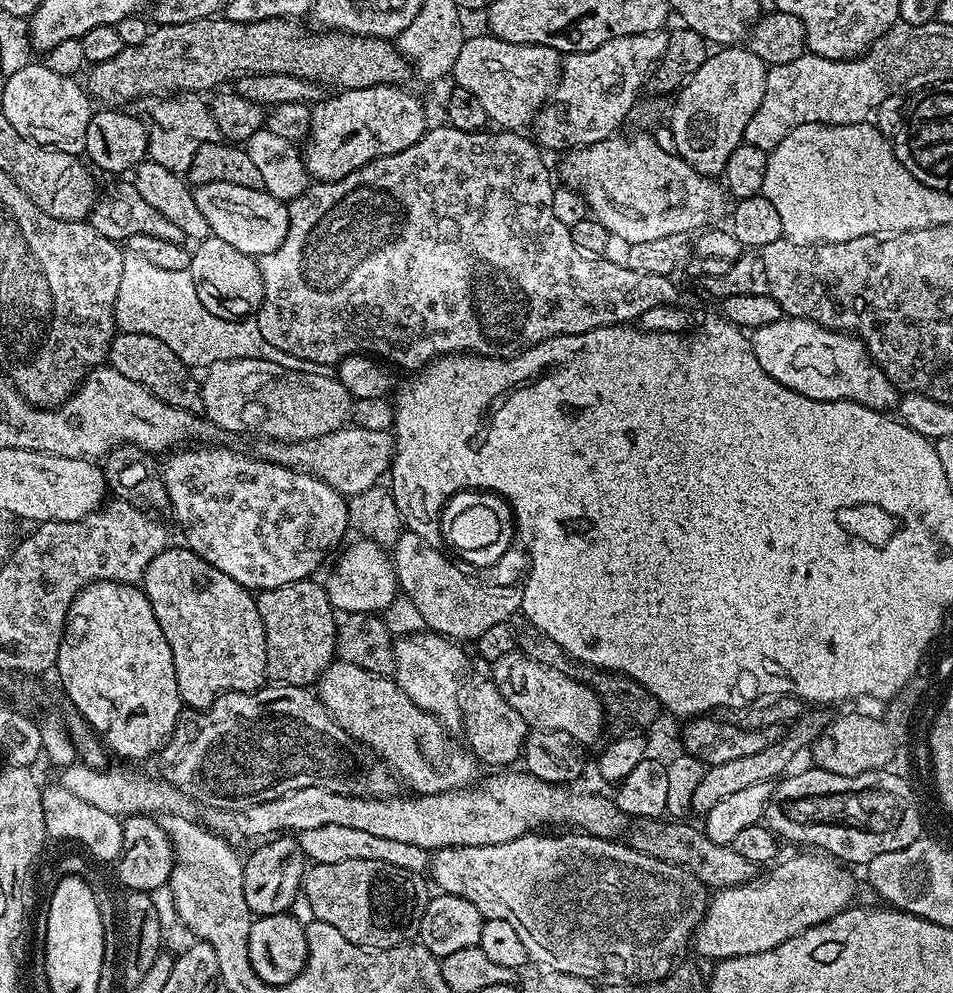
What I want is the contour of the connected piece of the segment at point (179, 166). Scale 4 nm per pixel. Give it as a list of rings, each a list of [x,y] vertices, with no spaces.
[[[195,92],[165,94],[144,106],[143,115],[146,117],[148,129],[147,159],[158,162],[158,166],[166,166],[166,170],[187,173],[194,158],[194,150],[198,150],[198,146],[222,140],[203,95]]]

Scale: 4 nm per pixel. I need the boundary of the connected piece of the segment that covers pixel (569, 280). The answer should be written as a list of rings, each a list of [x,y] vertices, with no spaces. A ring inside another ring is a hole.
[[[451,126],[443,127],[429,127],[414,146],[398,154],[372,160],[341,180],[313,183],[301,196],[287,201],[286,238],[276,250],[258,260],[264,297],[254,319],[258,330],[262,330],[262,338],[266,338],[270,346],[278,346],[278,350],[282,350],[289,358],[296,359],[297,356],[300,362],[309,360],[315,364],[336,366],[347,356],[371,354],[385,361],[393,360],[404,368],[419,370],[438,356],[464,353],[497,358],[515,356],[517,352],[541,344],[551,336],[573,336],[611,324],[628,326],[639,321],[640,316],[654,306],[681,303],[680,288],[672,276],[638,274],[638,270],[630,270],[623,263],[615,264],[599,255],[588,255],[574,244],[569,225],[558,214],[554,214],[554,181],[544,161],[545,153],[535,139],[528,137],[527,140],[524,134],[516,130],[467,132]]]

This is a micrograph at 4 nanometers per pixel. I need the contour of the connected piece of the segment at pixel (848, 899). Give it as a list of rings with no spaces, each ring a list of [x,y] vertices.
[[[792,856],[789,860],[783,860],[769,867],[765,871],[769,872],[764,877],[761,875],[759,878],[747,880],[745,884],[719,889],[709,899],[708,907],[704,909],[704,917],[694,933],[694,948],[696,944],[698,955],[705,956],[706,959],[712,960],[711,962],[719,962],[735,956],[765,952],[786,942],[786,938],[794,938],[814,926],[824,924],[831,916],[843,912],[853,903],[852,878],[848,875],[847,867],[831,859],[823,860],[820,856]]]

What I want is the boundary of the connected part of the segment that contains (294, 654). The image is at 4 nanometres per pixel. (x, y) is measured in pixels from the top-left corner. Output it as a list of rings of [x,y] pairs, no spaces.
[[[307,578],[290,582],[289,585],[278,586],[277,589],[266,589],[256,596],[258,614],[262,614],[262,626],[266,630],[266,666],[268,675],[281,685],[298,684],[312,686],[320,679],[320,675],[337,659],[336,625],[337,613],[327,596],[323,583],[315,584],[315,579]]]

